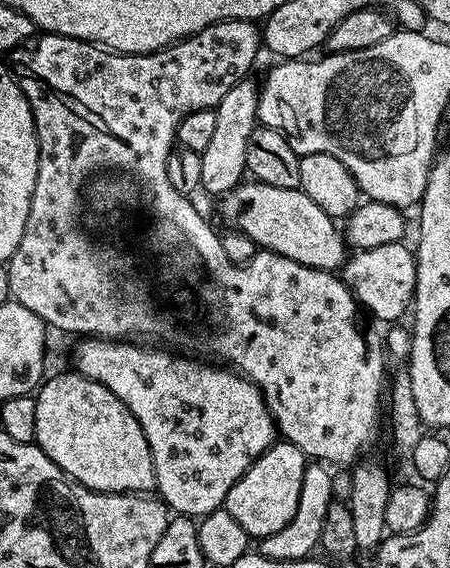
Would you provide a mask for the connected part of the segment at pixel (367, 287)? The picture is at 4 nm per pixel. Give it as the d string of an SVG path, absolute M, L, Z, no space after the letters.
M385 243L385 247L369 247L352 252L341 266L341 279L356 302L379 321L395 323L403 312L412 308L417 283L416 254L407 243Z

